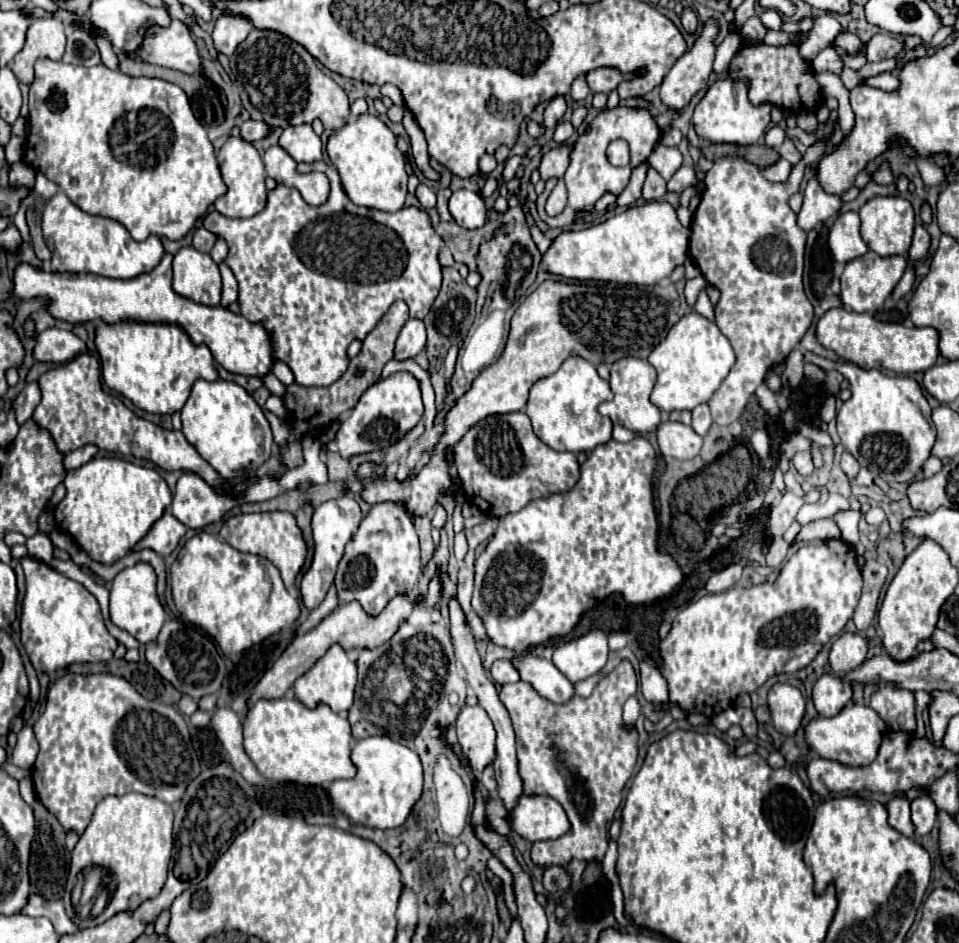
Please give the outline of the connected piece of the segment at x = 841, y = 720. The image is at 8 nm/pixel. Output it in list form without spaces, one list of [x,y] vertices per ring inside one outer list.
[[[848,703],[836,717],[816,717],[806,727],[808,745],[824,759],[840,761],[842,765],[870,765],[876,759],[880,737],[886,733],[886,725],[880,715],[868,705]]]

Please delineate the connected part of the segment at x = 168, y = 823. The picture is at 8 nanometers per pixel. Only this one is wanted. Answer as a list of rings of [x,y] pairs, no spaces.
[[[126,793],[122,797],[110,795],[98,803],[90,825],[86,827],[78,845],[71,852],[69,875],[62,899],[66,913],[74,919],[74,923],[76,912],[71,901],[71,892],[77,883],[78,873],[86,867],[106,867],[114,873],[118,881],[118,887],[110,903],[106,905],[106,911],[98,917],[86,919],[88,927],[100,925],[120,911],[136,911],[142,901],[152,899],[160,893],[168,875],[168,865],[174,847],[172,821],[174,811],[168,803],[140,793]]]

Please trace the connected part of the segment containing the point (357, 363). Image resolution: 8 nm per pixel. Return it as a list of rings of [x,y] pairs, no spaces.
[[[394,301],[392,307],[388,309],[388,313],[376,325],[376,329],[370,331],[368,337],[364,339],[364,347],[350,361],[348,371],[336,383],[332,383],[328,387],[302,387],[298,383],[286,387],[284,405],[286,405],[288,417],[292,417],[292,433],[290,433],[288,447],[280,447],[282,457],[284,457],[284,465],[288,465],[288,467],[302,465],[304,463],[304,459],[302,459],[302,447],[300,447],[302,435],[316,435],[316,431],[320,427],[332,423],[336,417],[340,417],[342,413],[352,409],[358,403],[358,399],[362,397],[362,393],[380,379],[384,363],[390,361],[392,355],[394,355],[394,341],[396,341],[400,329],[406,325],[408,319],[410,319],[408,317],[408,305],[404,301]]]

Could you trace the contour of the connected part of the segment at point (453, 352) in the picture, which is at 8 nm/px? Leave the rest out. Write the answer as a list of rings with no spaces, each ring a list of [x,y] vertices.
[[[453,345],[449,348],[447,355],[445,357],[444,361],[444,366],[445,366],[445,380],[446,380],[446,391],[450,392],[451,391],[451,377],[454,373],[455,365],[456,365],[456,360],[458,357],[458,347],[456,345]]]

